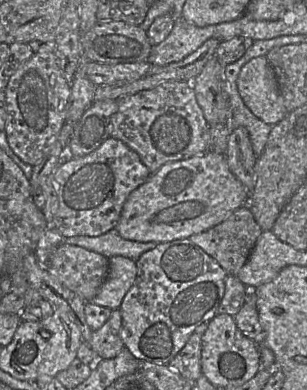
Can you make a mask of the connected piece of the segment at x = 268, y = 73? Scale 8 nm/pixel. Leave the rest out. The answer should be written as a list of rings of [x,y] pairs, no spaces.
[[[266,57],[254,58],[242,67],[237,88],[244,104],[264,123],[276,125],[288,114]]]

